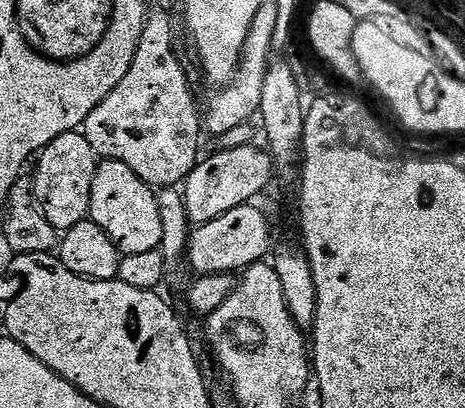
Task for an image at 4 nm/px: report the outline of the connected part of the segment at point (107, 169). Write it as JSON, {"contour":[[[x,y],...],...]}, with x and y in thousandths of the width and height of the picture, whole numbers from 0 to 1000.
{"contour":[[[215,395],[204,409],[200,461],[191,490],[191,539],[243,588],[258,625],[286,618],[329,618],[344,610],[348,549],[340,520],[335,468],[286,412],[258,397]]]}

